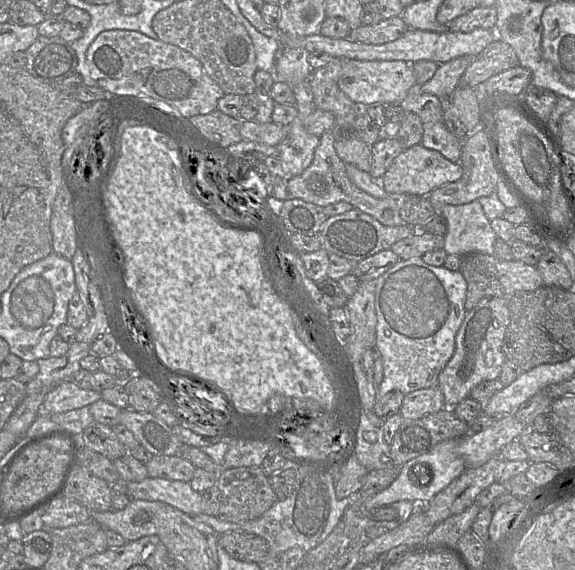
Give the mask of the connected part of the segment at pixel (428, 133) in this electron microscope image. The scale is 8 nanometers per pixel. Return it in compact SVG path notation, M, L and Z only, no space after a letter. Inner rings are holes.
M442 122L423 124L420 144L427 149L440 153L451 163L459 163L460 161L461 143Z

